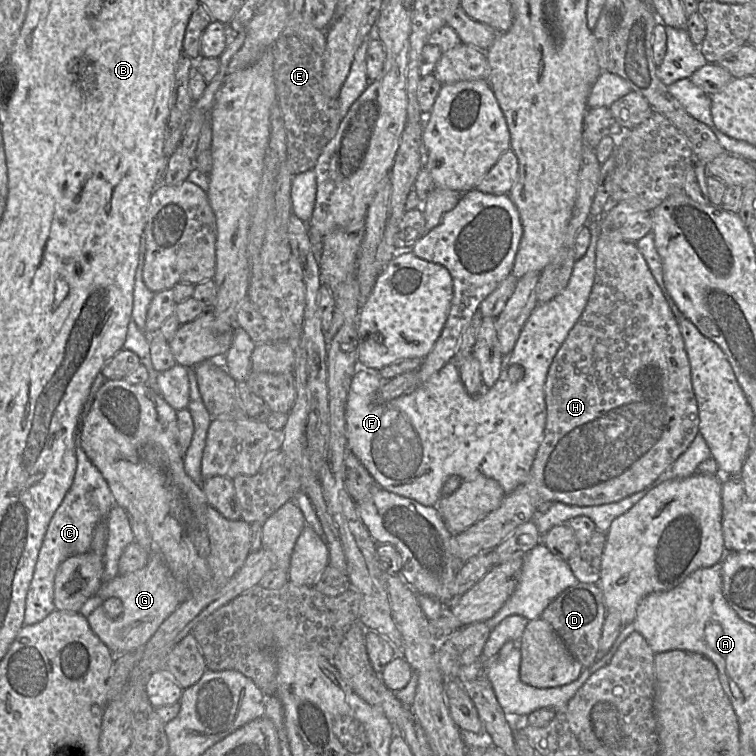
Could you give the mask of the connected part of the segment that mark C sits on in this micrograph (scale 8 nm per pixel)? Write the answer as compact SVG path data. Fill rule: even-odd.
M79 423L76 429L75 444L77 467L74 480L62 503L54 513L40 548L26 595L24 625L38 623L55 610L54 579L58 567L71 556L91 551L95 527L102 519L107 518L109 511L115 504L106 480L79 445Z

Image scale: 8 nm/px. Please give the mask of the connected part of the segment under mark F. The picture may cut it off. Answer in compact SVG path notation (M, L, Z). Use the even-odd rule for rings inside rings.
M601 218L589 220L591 241L586 254L575 261L566 288L550 301L539 304L532 312L521 330L515 347L504 357L500 377L493 387L484 388L484 391L477 396L469 395L461 381L459 366L449 362L411 392L386 403L377 403L379 391L388 380L362 369L356 371L347 401L348 448L368 470L379 487L413 499L423 506L437 507L442 498L442 487L453 475L461 477L463 482L473 481L480 476L494 479L501 485L505 494L511 493L528 479L544 438L547 419L545 382L549 368L559 348L582 315L593 288L600 221ZM513 365L519 365L524 370L524 377L518 382L512 382L509 377L509 369Z

